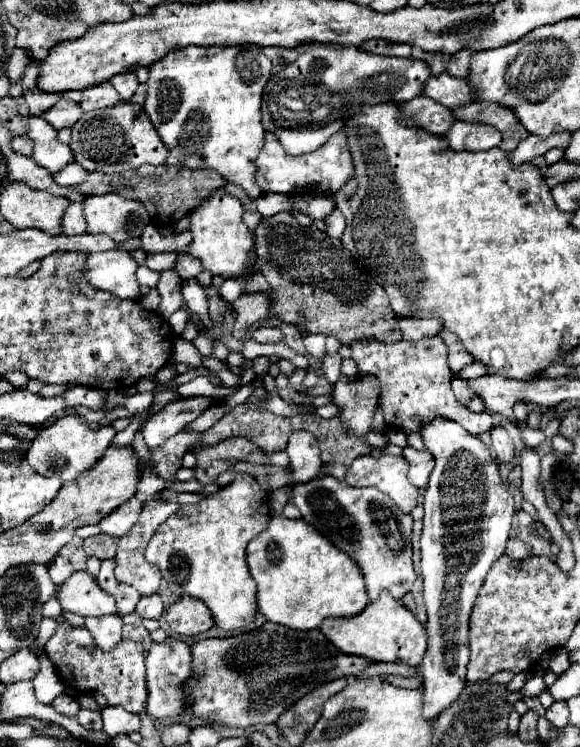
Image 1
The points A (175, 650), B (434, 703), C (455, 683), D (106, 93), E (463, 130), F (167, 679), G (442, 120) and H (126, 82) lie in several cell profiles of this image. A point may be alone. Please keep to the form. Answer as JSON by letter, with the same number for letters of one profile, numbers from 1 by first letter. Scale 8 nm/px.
{"A":1,"B":2,"C":2,"D":3,"E":4,"F":1,"G":5,"H":6}

